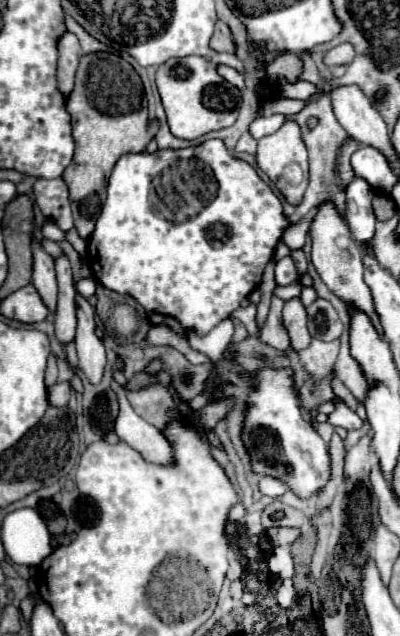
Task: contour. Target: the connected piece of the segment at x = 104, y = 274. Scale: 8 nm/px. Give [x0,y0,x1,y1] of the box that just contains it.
[87,140,291,338]

